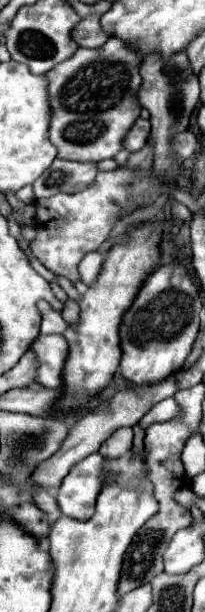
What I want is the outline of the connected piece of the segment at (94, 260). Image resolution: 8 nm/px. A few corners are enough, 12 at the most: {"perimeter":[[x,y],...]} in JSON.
{"perimeter":[[91,252],[80,261],[80,277],[92,285],[100,270],[102,253]]}

